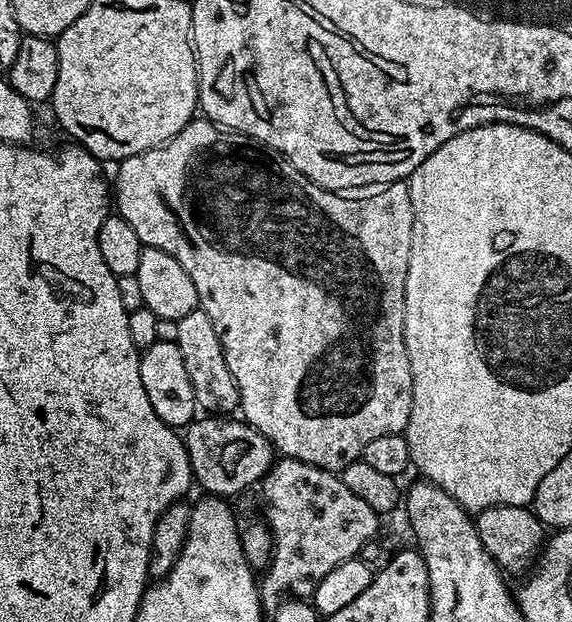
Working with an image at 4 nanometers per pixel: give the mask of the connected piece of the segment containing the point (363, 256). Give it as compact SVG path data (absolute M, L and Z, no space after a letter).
M193 119L189 121L178 135L174 135L164 145L159 145L153 149L142 151L138 155L130 155L125 161L119 162L115 166L116 181L114 177L114 205L118 208L119 216L134 227L138 234L138 239L149 249L166 251L178 263L182 263L182 271L190 275L190 280L194 282L194 291L198 291L200 300L199 308L203 309L206 315L210 315L210 323L214 323L214 331L218 331L218 339L222 343L222 355L226 355L226 367L230 367L230 375L234 375L238 395L240 396L239 412L243 420L252 428L260 432L264 438L271 443L273 450L277 454L293 457L302 463L310 463L319 469L330 469L341 471L355 461L361 460L366 451L366 443L371 443L373 439L380 438L381 435L390 435L391 433L404 433L408 428L410 411L412 410L412 372L410 371L410 359L406 355L406 343L404 342L404 316L406 315L406 275L410 267L410 247L412 246L412 228L414 227L414 211L410 203L410 191L404 181L391 181L388 185L377 185L369 187L363 191L340 192L331 189L323 189L315 185L310 178L302 175L283 155L276 153L269 145L261 145L259 141L252 137L247 137L241 133L233 133L231 129L222 129L219 125L207 119Z

